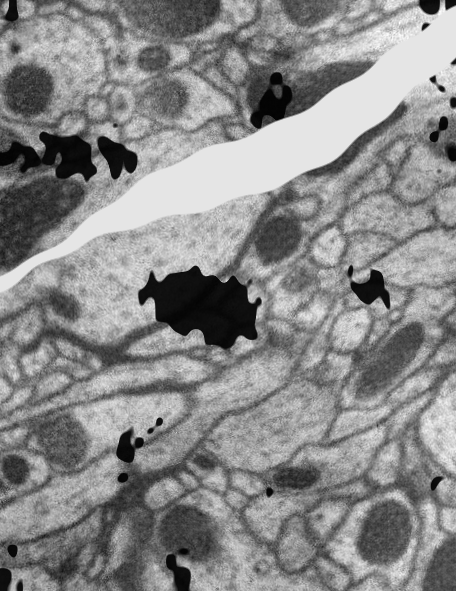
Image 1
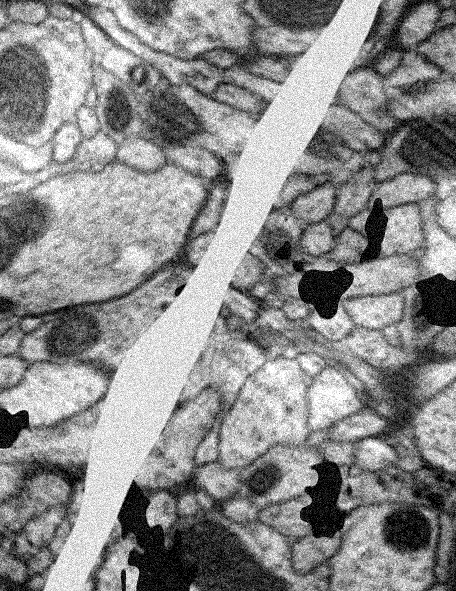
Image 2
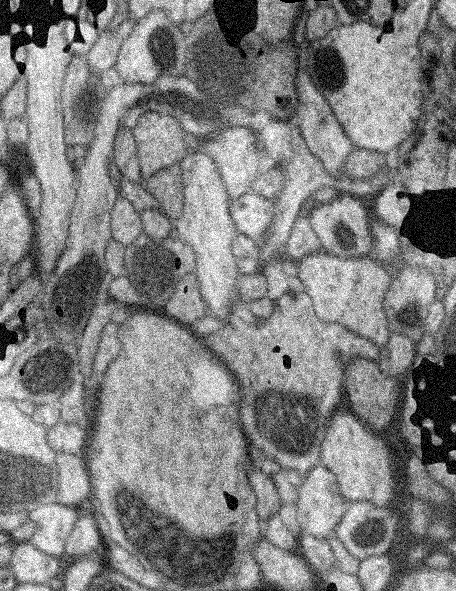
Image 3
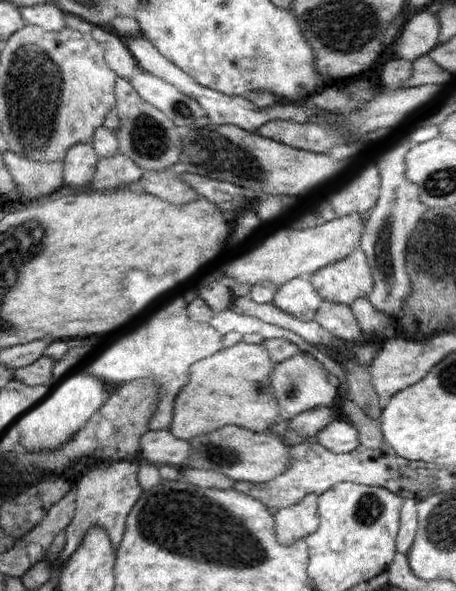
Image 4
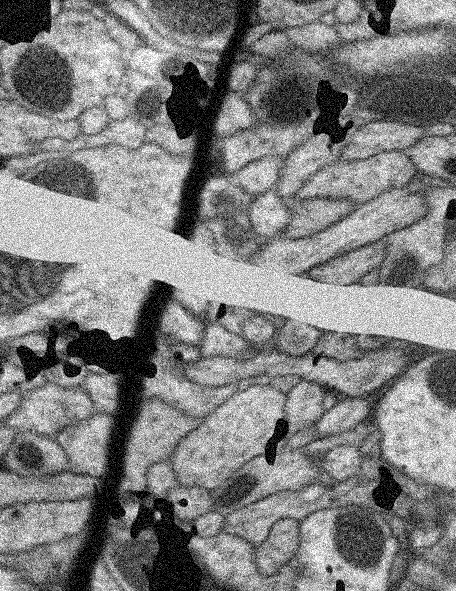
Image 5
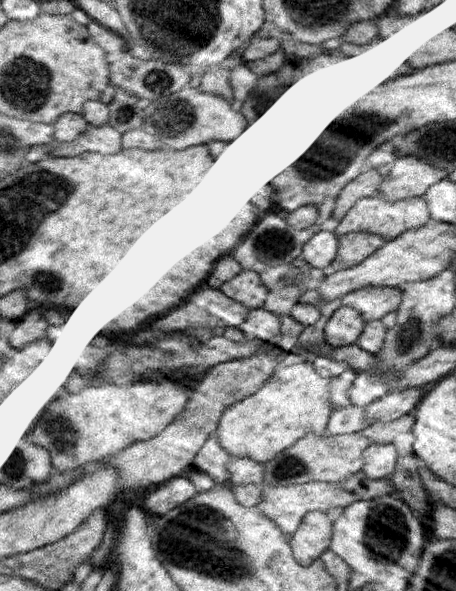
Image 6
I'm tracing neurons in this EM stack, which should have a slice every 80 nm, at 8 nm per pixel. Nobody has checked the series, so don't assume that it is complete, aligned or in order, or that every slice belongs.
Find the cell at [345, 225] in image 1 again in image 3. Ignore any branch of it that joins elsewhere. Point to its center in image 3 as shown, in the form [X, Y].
[159, 140]

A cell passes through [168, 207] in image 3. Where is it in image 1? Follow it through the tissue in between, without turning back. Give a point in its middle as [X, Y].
[364, 250]

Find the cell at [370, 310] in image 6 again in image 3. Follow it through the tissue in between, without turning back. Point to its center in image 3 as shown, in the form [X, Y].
[234, 147]

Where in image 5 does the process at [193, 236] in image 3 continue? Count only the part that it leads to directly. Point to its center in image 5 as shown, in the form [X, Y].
[393, 211]

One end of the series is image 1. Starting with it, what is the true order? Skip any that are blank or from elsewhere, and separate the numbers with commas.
1, 6, 5, 2, 4, 3

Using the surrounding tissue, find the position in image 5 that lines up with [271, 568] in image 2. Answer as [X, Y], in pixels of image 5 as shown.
[235, 576]

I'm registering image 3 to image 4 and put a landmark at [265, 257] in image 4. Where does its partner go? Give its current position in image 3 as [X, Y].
[203, 238]

